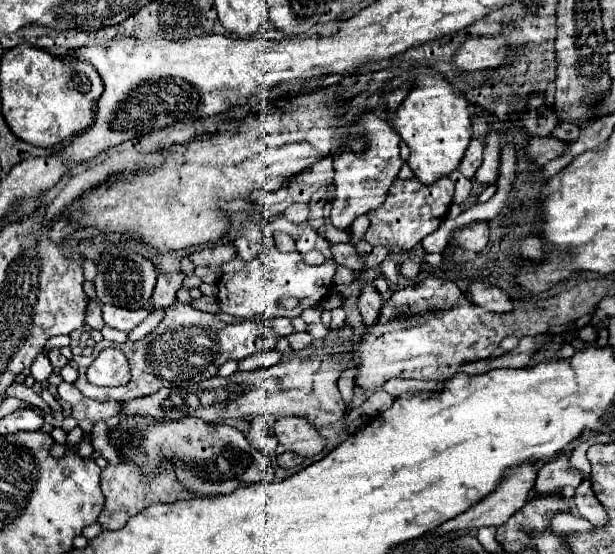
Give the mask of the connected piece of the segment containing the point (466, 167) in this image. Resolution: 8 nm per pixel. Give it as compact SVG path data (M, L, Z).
M472 138L470 144L468 144L468 148L466 148L464 158L460 160L458 170L460 170L466 178L472 178L472 176L476 174L476 170L478 170L480 164L482 164L482 142L476 140L476 138Z

